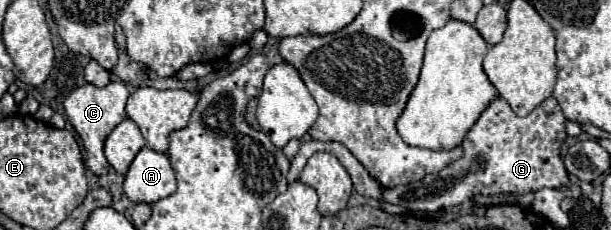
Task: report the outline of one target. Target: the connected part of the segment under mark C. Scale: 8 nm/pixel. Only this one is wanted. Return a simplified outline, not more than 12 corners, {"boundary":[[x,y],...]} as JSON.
{"boundary":[[84,84],[64,100],[86,150],[106,174],[104,140],[126,120],[126,84]]}

